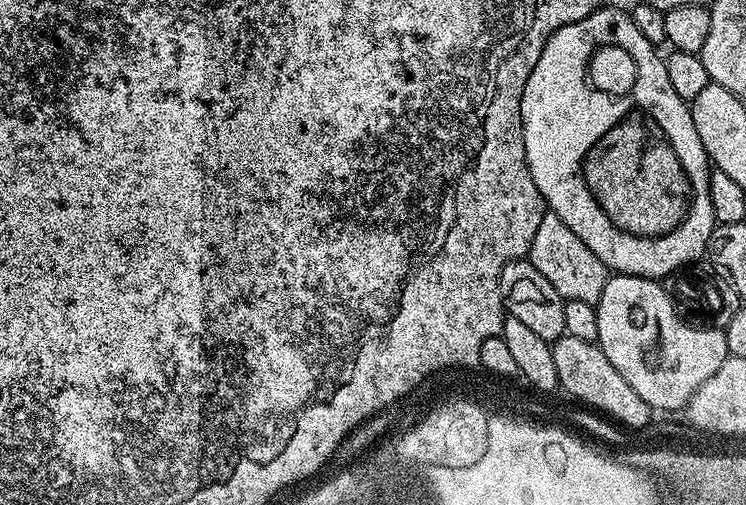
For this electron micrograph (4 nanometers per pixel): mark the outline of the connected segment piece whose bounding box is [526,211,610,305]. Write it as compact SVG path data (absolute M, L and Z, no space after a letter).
M545 211L541 224L538 225L538 234L534 234L534 242L530 246L526 259L554 285L554 290L565 300L590 302L596 305L602 298L602 290L609 278L608 267L558 218L554 213Z

